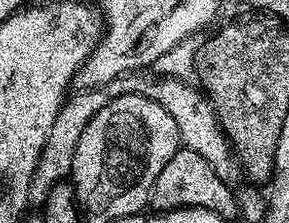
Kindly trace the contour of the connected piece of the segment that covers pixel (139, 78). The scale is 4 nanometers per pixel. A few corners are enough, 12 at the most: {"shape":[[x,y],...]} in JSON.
{"shape":[[150,70],[75,91],[63,103],[34,171],[45,204],[72,170],[80,134],[108,102],[152,98],[224,183],[243,179],[209,97]]}

